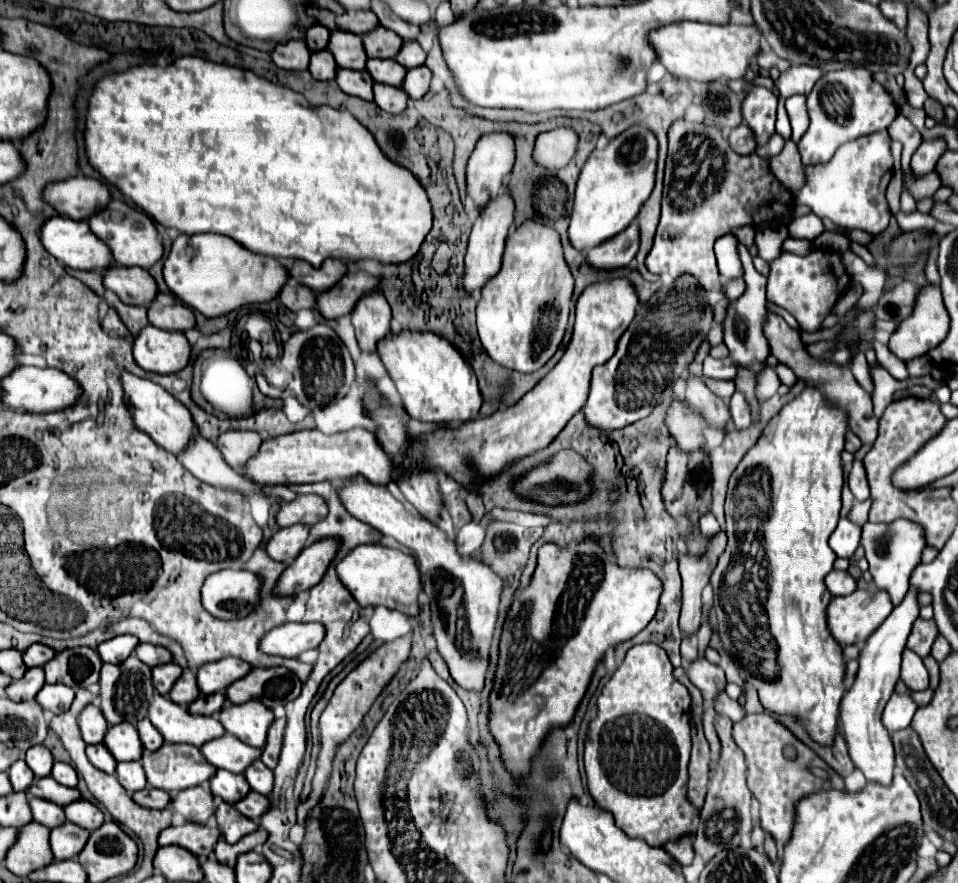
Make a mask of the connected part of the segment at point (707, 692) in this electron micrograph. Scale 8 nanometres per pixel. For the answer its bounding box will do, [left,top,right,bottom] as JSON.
[688,659,726,701]

